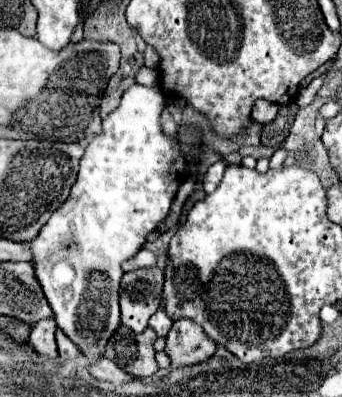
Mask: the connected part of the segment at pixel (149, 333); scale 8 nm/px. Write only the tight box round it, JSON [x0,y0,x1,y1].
[104,325,158,377]

